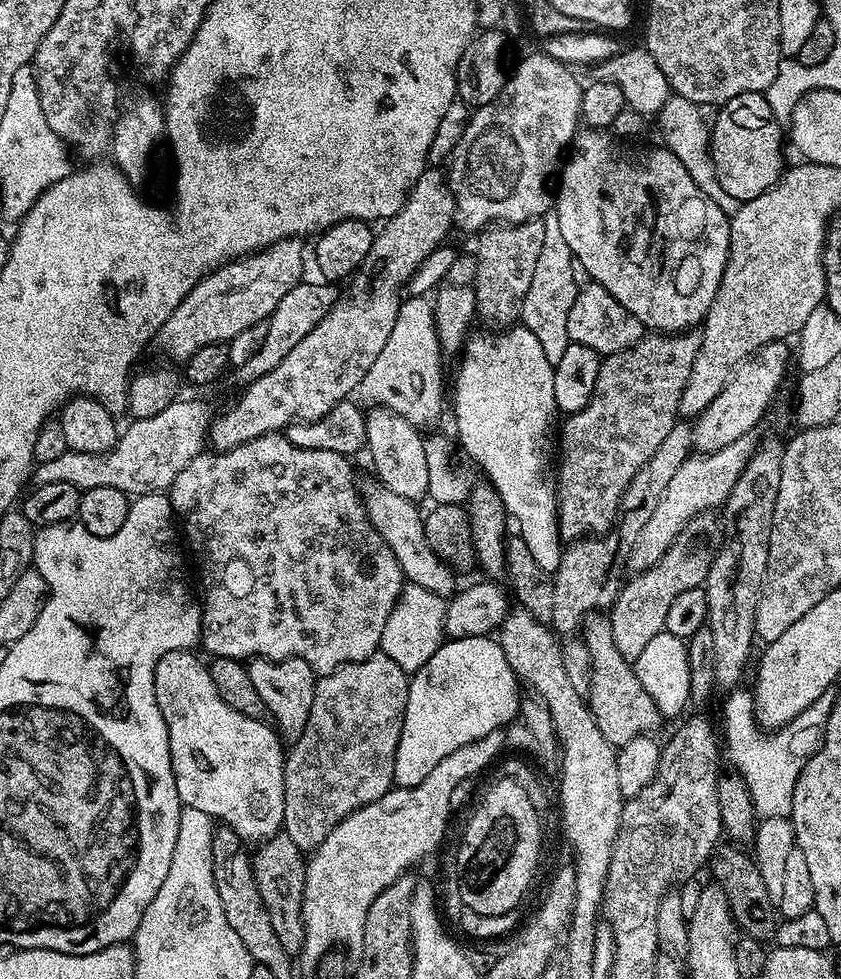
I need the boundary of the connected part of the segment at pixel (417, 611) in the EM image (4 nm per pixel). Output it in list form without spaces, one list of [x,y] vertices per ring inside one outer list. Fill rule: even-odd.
[[[405,583],[398,602],[386,622],[386,630],[382,630],[379,651],[394,662],[398,662],[398,666],[402,666],[404,672],[413,674],[430,661],[434,652],[446,640],[445,618],[445,597],[432,594],[423,586]]]

